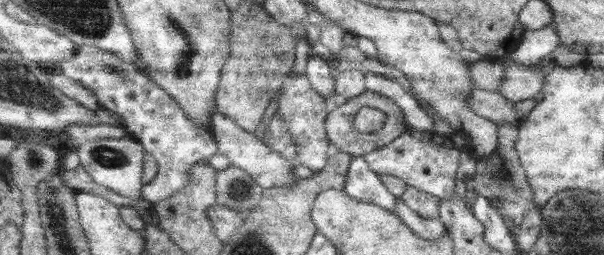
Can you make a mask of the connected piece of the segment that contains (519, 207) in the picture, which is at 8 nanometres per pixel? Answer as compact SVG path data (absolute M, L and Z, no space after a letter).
M499 123L498 128L497 148L489 156L478 159L475 176L469 180L467 185L477 194L486 196L487 199L497 201L500 204L497 210L505 218L505 221L511 221L514 224L511 231L513 232L521 226L526 210L539 212L540 206L534 201L532 188L515 150L515 142L519 138L518 128L507 123Z

